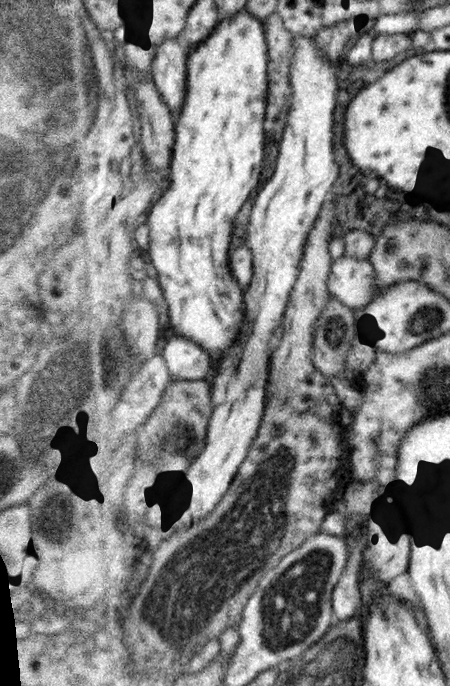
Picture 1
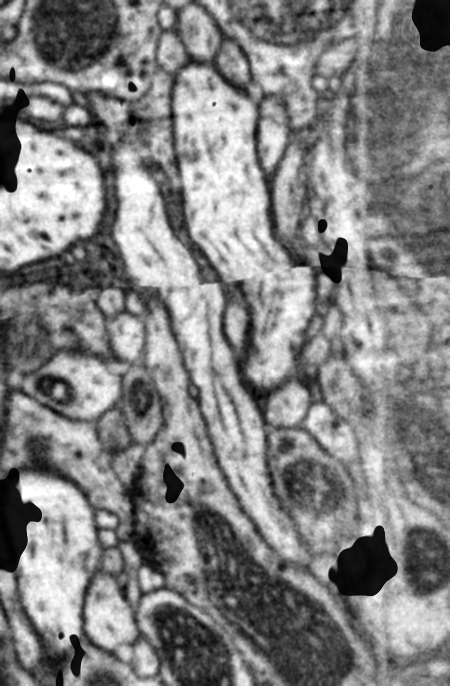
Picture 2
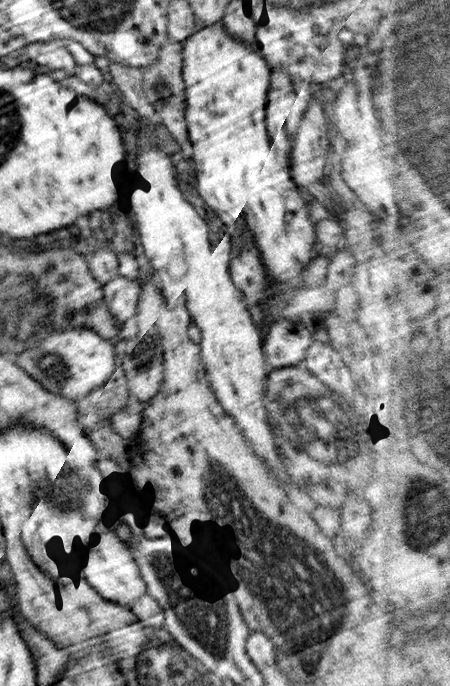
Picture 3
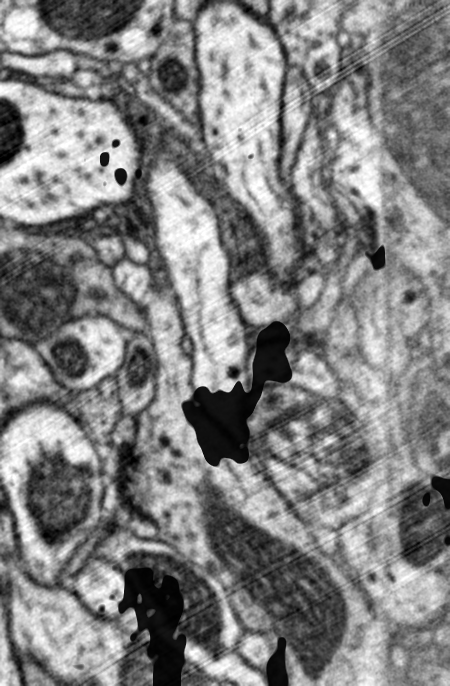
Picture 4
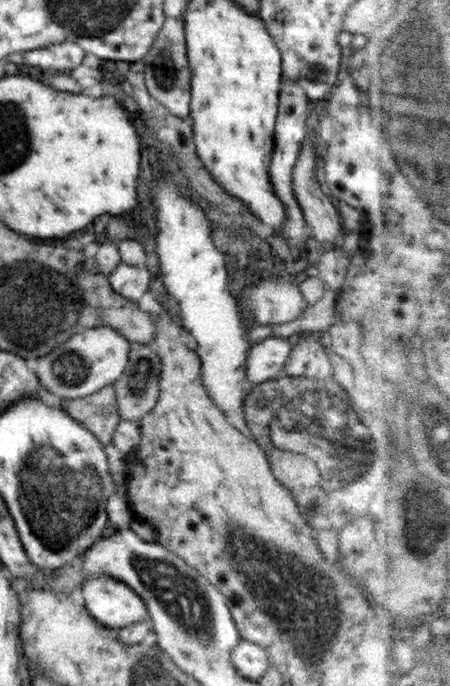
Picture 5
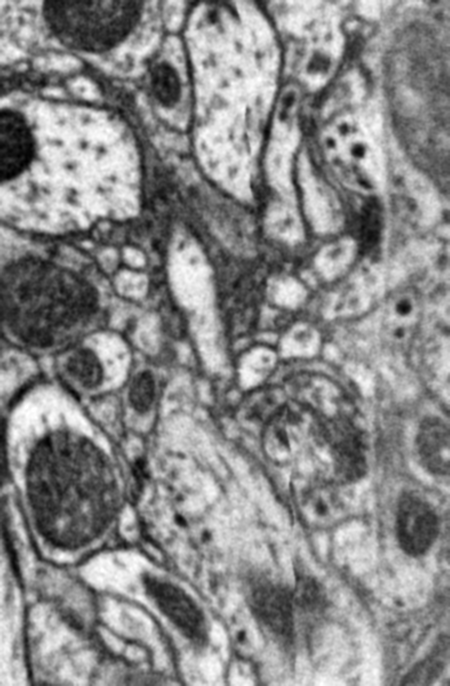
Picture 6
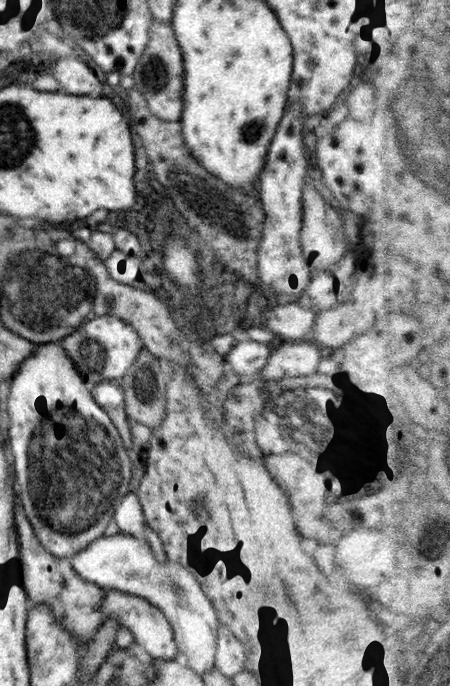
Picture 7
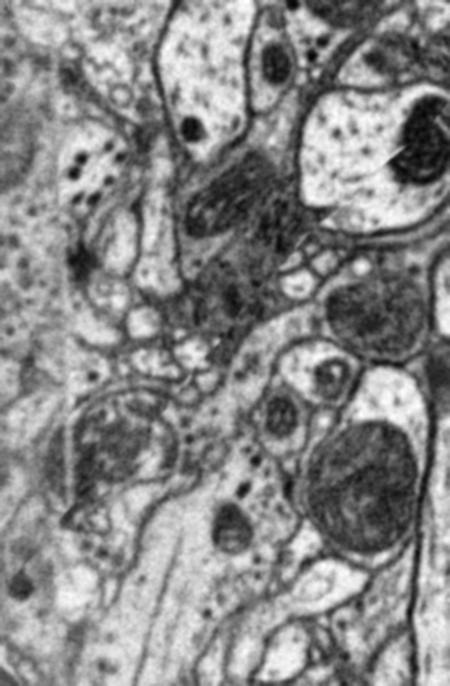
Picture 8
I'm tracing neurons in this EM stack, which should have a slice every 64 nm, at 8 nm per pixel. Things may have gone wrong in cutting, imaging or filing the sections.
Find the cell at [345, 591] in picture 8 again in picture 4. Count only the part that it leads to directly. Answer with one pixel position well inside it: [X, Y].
[192, 613]

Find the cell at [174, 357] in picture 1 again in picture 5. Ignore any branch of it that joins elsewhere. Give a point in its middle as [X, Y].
[266, 362]

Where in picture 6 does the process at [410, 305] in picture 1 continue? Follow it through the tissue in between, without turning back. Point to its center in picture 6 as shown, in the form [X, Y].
[103, 362]

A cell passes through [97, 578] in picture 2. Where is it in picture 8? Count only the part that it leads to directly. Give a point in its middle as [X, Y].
[286, 654]

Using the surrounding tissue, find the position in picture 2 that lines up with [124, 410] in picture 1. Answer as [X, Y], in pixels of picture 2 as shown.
[357, 455]

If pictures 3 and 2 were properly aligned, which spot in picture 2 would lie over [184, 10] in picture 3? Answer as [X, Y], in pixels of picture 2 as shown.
[171, 38]

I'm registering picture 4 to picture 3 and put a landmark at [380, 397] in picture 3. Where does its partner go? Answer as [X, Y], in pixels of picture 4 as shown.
[377, 405]

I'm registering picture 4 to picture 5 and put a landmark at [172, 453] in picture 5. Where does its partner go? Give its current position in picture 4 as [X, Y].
[167, 453]

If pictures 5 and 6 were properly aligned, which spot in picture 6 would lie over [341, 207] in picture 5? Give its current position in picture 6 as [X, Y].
[345, 194]

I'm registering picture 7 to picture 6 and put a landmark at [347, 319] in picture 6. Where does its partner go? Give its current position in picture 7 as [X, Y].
[348, 336]

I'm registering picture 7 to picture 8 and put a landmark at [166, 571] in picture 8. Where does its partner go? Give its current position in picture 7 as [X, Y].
[262, 550]

